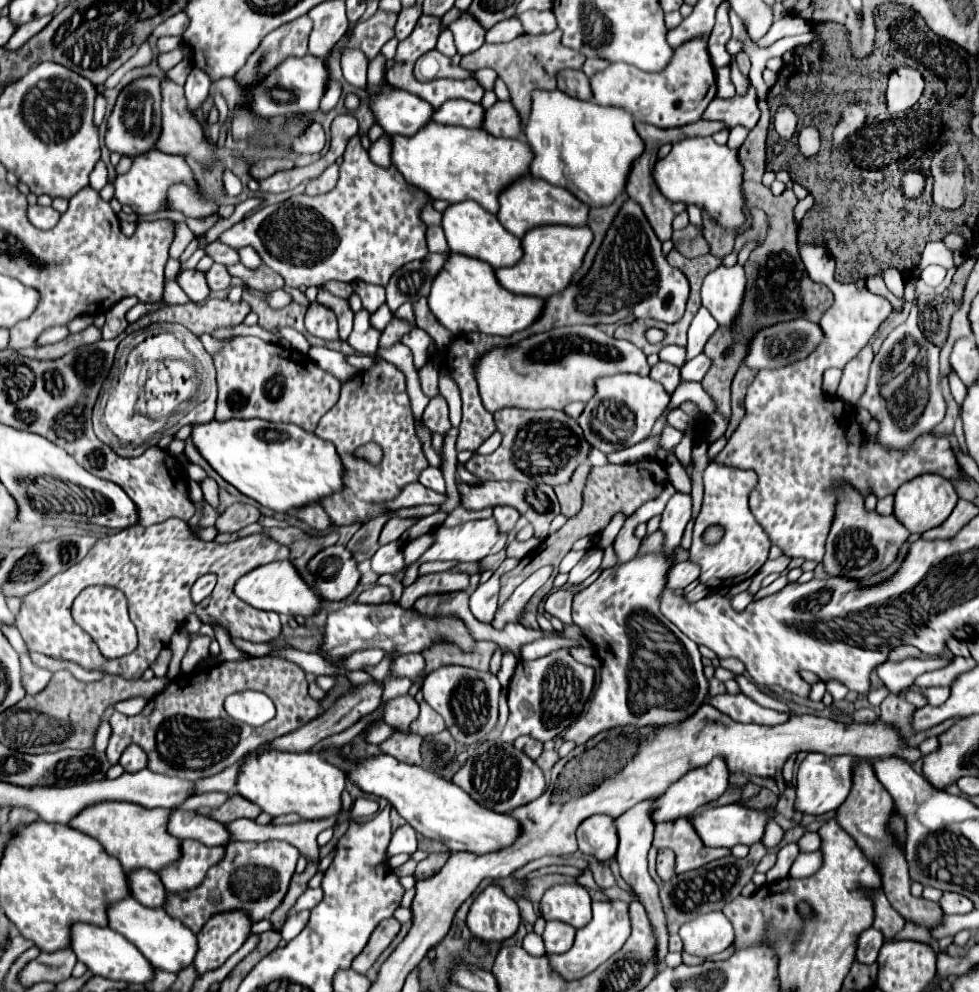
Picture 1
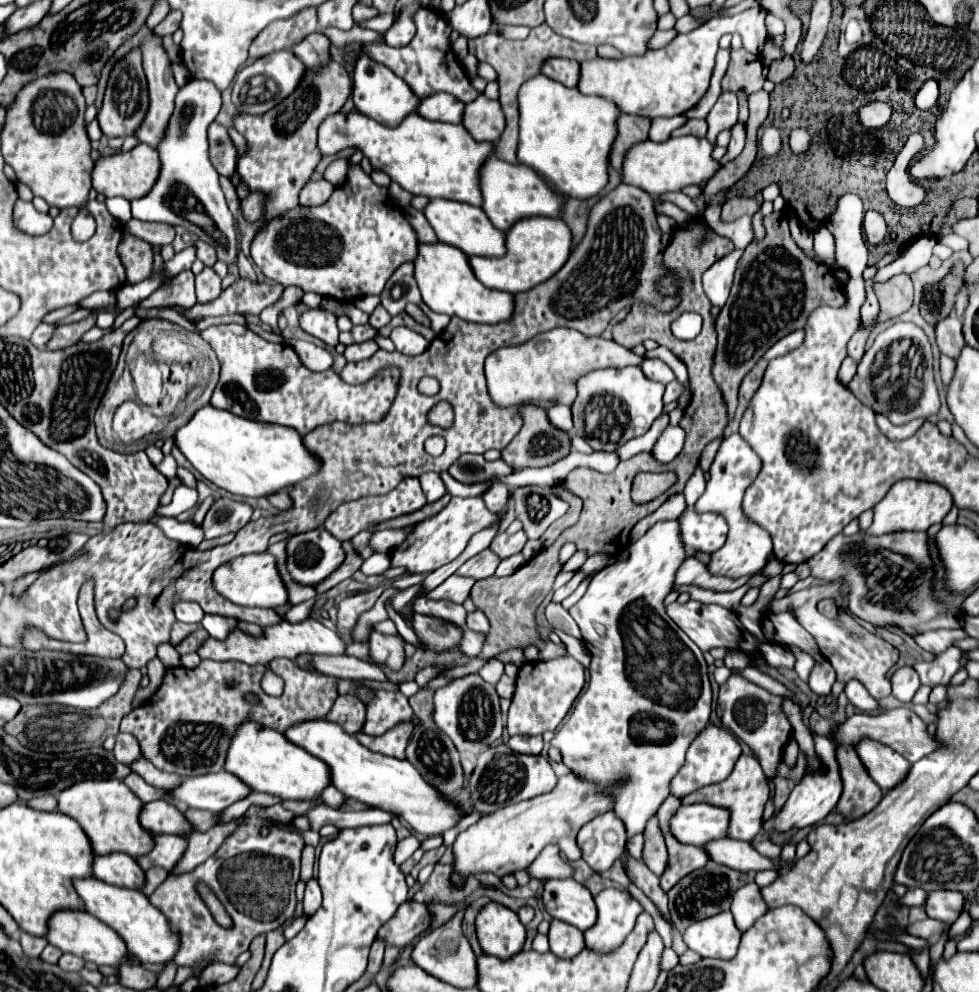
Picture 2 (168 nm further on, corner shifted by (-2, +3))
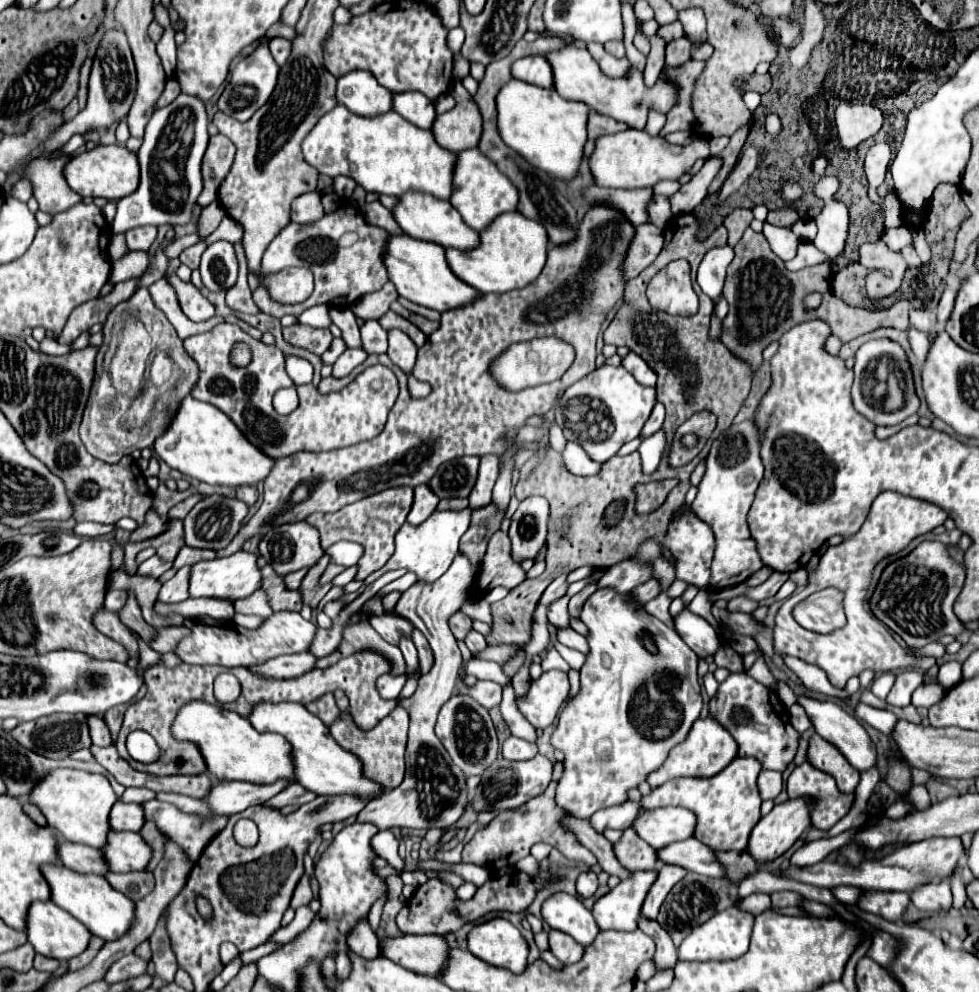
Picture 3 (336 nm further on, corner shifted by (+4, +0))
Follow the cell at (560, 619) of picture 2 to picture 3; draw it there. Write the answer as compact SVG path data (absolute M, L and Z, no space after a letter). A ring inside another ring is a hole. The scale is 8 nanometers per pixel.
M556 628L556 638L564 646L580 650L582 654L586 654L586 638L582 634L578 634L576 630L572 630L572 628Z

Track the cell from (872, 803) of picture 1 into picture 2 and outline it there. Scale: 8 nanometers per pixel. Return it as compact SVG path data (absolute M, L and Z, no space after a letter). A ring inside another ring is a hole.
M838 745L836 761L838 761L840 777L842 777L842 787L844 787L836 809L846 819L858 819L880 803L882 791L868 775L868 771L862 765L860 757L856 755L854 747Z

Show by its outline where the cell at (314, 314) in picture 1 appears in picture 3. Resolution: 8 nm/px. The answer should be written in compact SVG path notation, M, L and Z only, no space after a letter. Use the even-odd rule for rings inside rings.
M292 324L284 328L282 332L290 344L302 346L314 354L324 354L330 348L332 338L334 338L328 328L314 328L306 324Z

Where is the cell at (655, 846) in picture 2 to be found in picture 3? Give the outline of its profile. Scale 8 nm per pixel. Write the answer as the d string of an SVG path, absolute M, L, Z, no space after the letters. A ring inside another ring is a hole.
M634 828L624 830L624 836L618 844L614 844L614 852L624 868L630 872L636 870L654 870L658 866L658 850L646 844Z

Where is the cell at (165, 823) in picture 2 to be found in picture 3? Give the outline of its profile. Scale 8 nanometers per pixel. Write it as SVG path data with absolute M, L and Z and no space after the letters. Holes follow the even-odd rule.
M126 802L114 804L114 808L110 812L110 826L114 830L140 832L144 824L146 824L146 818L144 818L142 804L126 804Z

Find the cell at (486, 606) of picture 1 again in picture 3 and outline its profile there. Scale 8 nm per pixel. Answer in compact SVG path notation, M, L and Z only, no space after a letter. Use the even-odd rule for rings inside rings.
M470 630L468 634L466 634L466 646L468 646L468 650L470 652L480 652L480 650L484 650L486 648L486 640L484 640L484 636L480 634L480 632L476 632L476 630Z

